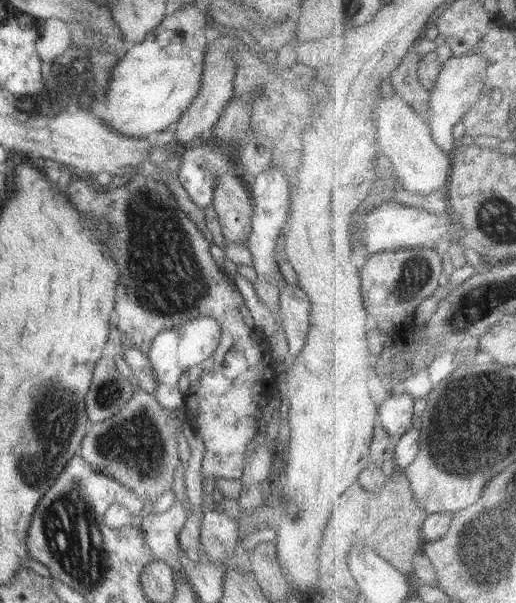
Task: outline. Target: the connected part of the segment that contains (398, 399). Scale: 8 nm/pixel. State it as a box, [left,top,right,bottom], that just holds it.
[383,390,416,443]

